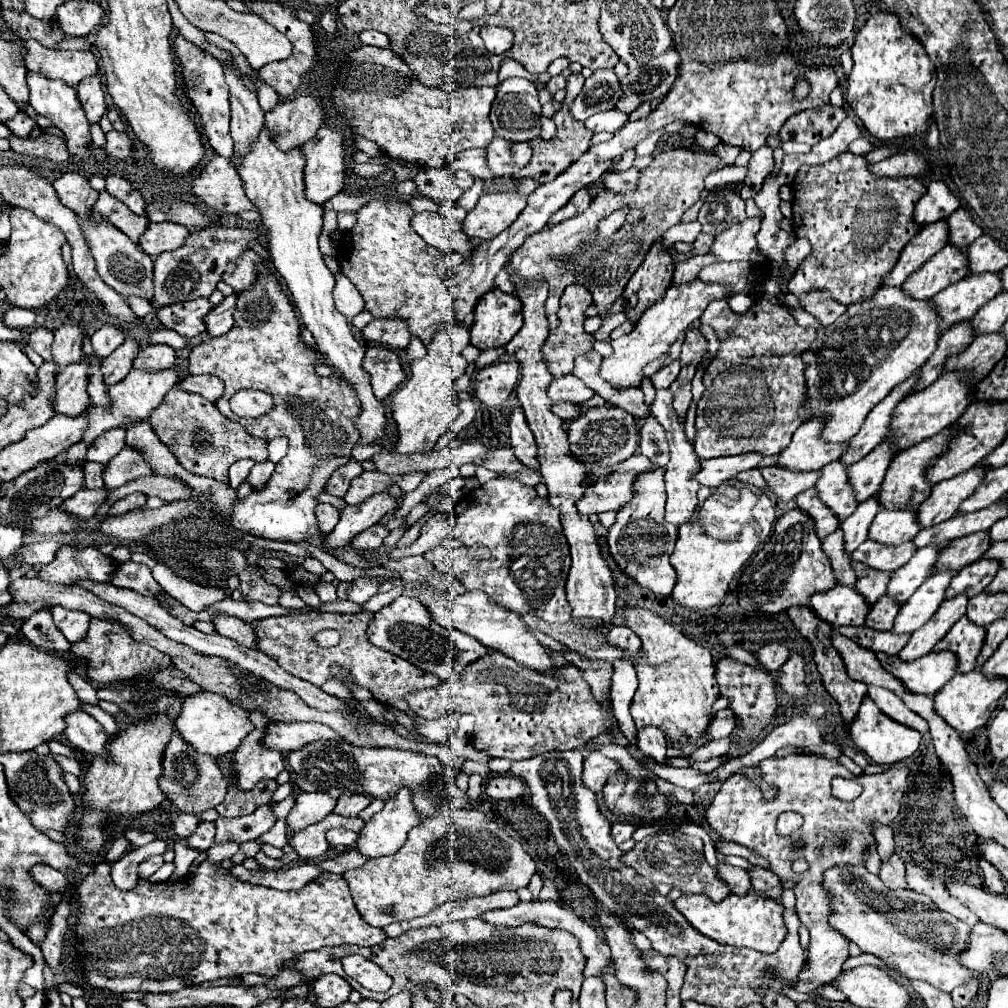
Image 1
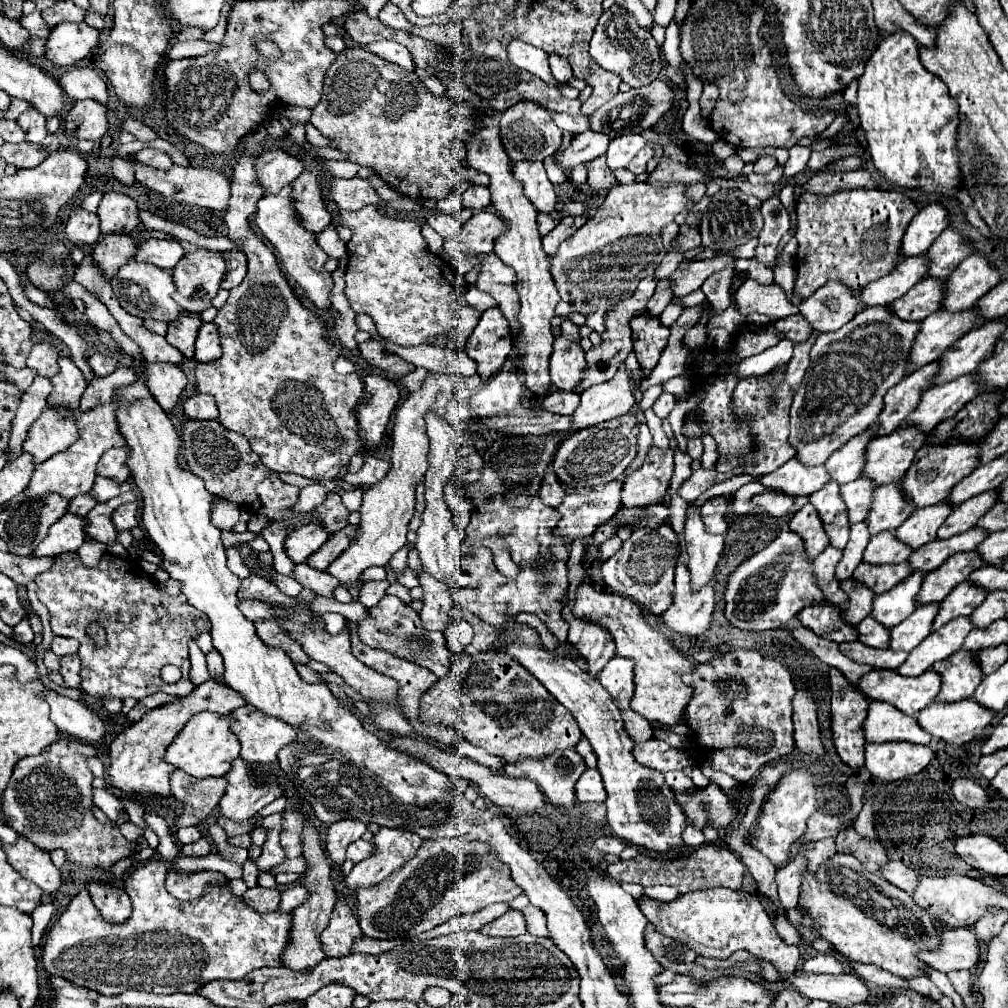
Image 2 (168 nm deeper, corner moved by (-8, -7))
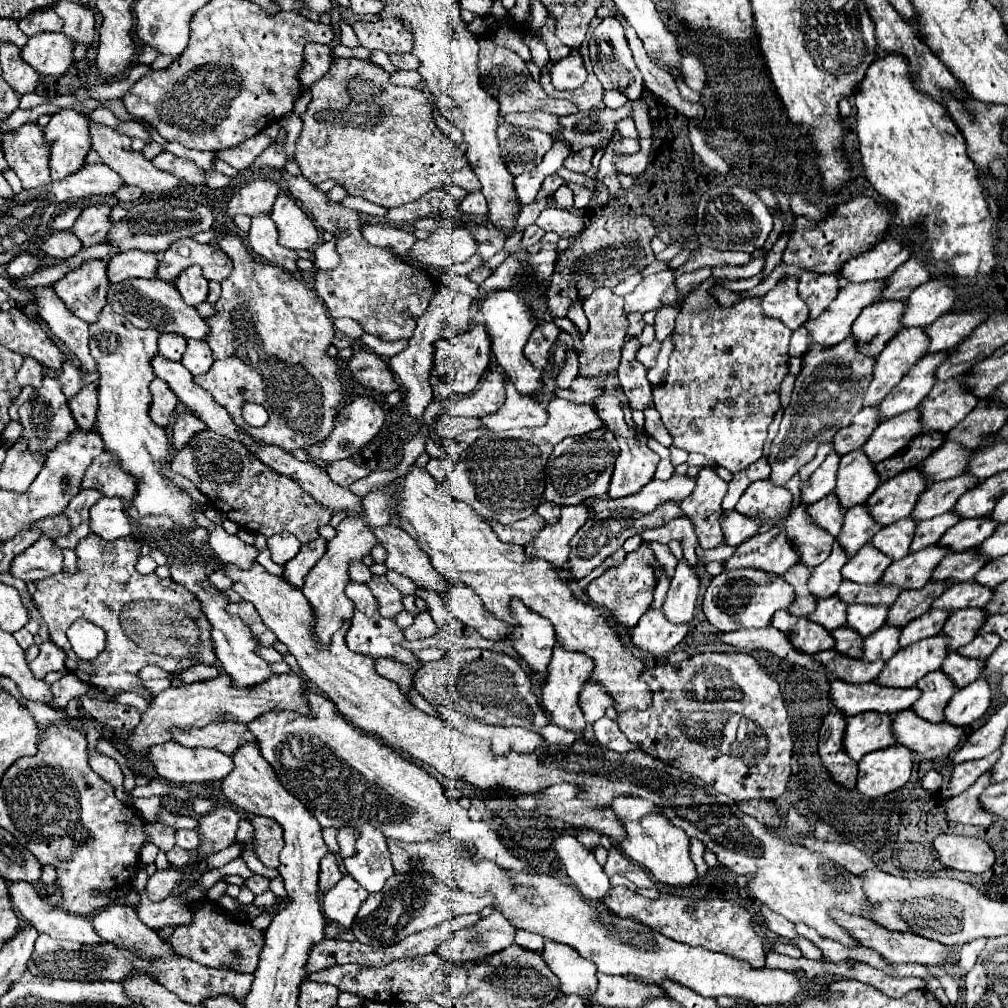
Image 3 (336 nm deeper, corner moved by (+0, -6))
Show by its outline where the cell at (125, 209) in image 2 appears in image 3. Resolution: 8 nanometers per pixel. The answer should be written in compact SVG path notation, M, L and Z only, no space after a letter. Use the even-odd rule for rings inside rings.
M106 203L92 205L82 211L78 221L72 225L72 231L74 231L74 235L78 235L78 239L84 243L84 247L104 241L104 237L108 235L110 227L112 227L110 213L112 213L112 207Z

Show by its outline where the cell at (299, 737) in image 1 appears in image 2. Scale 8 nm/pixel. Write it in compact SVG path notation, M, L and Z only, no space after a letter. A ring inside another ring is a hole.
M250 704L234 710L230 716L234 720L230 730L242 746L240 756L250 764L274 764L278 760L278 750L288 746L298 734L296 728L278 718L264 716Z

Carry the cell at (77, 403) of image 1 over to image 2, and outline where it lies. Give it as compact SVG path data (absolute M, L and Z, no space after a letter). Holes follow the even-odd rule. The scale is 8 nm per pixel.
M44 408L40 418L30 426L28 438L22 444L22 452L28 452L34 464L42 464L50 456L72 446L74 440L78 440L74 414L60 420L54 410Z

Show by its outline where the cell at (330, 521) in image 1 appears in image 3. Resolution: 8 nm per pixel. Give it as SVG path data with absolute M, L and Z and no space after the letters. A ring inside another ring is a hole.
M280 533L280 535L274 535L268 539L268 549L272 551L272 559L278 565L286 565L292 557L296 557L300 547L302 547L302 543L290 533Z

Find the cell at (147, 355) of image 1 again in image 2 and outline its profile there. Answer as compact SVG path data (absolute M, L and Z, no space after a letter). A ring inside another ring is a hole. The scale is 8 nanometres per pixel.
M146 364L146 384L164 412L172 412L178 406L180 394L186 388L186 374L174 364Z

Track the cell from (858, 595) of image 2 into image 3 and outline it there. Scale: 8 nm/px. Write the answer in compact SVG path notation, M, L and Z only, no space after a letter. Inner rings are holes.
M832 595L828 599L820 599L818 609L812 615L808 615L808 619L816 621L828 631L834 631L846 625L846 607L848 607L846 601L842 601L838 595Z

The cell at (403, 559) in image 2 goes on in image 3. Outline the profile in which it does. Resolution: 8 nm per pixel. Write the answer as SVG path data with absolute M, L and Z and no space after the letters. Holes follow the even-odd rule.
M392 569L386 573L386 579L388 579L402 595L414 595L414 593L416 593L416 583L414 583L412 579L408 579L408 577L392 571Z

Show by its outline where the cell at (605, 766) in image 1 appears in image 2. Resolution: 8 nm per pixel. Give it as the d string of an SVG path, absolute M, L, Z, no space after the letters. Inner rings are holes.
M588 768L582 778L576 782L576 798L578 802L604 802L606 790L602 786L602 776L596 768Z

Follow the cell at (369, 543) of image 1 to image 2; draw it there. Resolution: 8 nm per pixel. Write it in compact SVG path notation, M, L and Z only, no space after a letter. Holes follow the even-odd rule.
M426 374L426 380L422 382L422 388L418 392L412 392L406 396L404 404L396 412L396 420L392 426L392 468L382 478L382 482L376 482L374 486L364 490L362 506L360 506L360 524L356 530L356 536L352 538L350 546L326 568L326 572L344 588L362 588L362 572L370 566L386 566L394 552L398 552L406 544L408 534L408 522L414 516L414 490L416 484L424 478L428 470L428 436L426 436L426 422L424 414L428 410L434 410L438 416L444 416L446 404L452 398L452 392L458 384L462 384L464 378L444 376L444 374Z

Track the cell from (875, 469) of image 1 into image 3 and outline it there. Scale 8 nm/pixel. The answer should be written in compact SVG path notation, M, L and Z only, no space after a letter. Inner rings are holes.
M830 493L830 495L822 497L822 501L816 501L814 505L810 505L808 513L830 535L838 537L838 533L842 531L842 521L844 521L846 509L840 505L836 493Z

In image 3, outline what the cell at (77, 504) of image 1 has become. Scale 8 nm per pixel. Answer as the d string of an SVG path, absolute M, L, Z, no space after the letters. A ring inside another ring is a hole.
M48 535L40 537L34 545L14 557L10 573L22 581L36 581L62 571L62 549Z

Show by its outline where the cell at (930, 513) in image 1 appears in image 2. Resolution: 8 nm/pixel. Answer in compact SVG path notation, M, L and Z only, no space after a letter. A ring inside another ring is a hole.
M946 502L934 504L930 508L918 508L914 510L914 514L908 516L908 520L902 526L894 530L894 536L906 546L910 546L912 550L916 550L934 540L936 530L948 518L950 512L952 512L952 506Z

